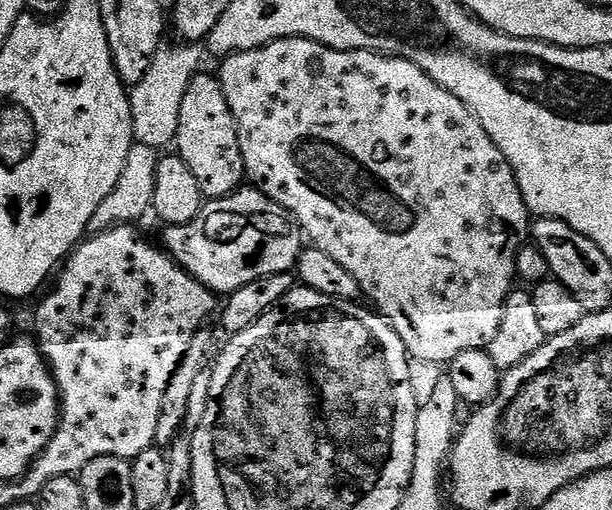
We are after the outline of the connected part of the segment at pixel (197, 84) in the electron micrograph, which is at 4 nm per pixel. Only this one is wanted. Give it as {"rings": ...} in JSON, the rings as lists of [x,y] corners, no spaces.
{"rings":[[[202,70],[195,78],[191,78],[191,86],[187,86],[187,94],[183,94],[175,152],[183,158],[183,162],[187,162],[191,174],[195,174],[195,182],[199,182],[202,197],[218,200],[242,187],[246,174],[241,153],[241,134],[231,114],[231,106],[227,106],[220,79],[216,75],[208,76],[207,72]]]}

